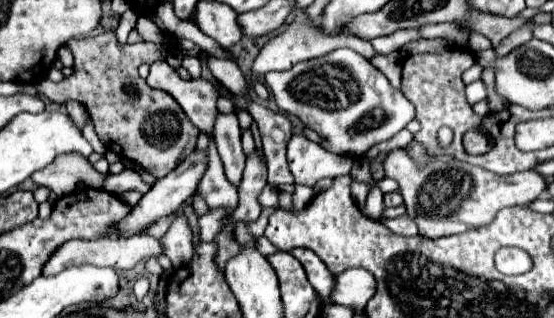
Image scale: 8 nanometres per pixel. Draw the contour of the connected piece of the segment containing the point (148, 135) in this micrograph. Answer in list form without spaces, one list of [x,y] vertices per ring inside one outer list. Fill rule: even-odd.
[[[110,32],[92,38],[72,38],[64,46],[74,56],[74,74],[62,82],[45,77],[38,81],[36,90],[58,104],[68,100],[84,104],[94,118],[98,138],[108,150],[134,162],[142,162],[142,166],[150,166],[158,178],[164,178],[178,166],[178,162],[182,162],[184,150],[190,150],[190,144],[192,150],[196,148],[200,132],[184,110],[170,98],[170,94],[146,86],[146,80],[138,76],[138,66],[144,62],[146,48],[120,44]]]

